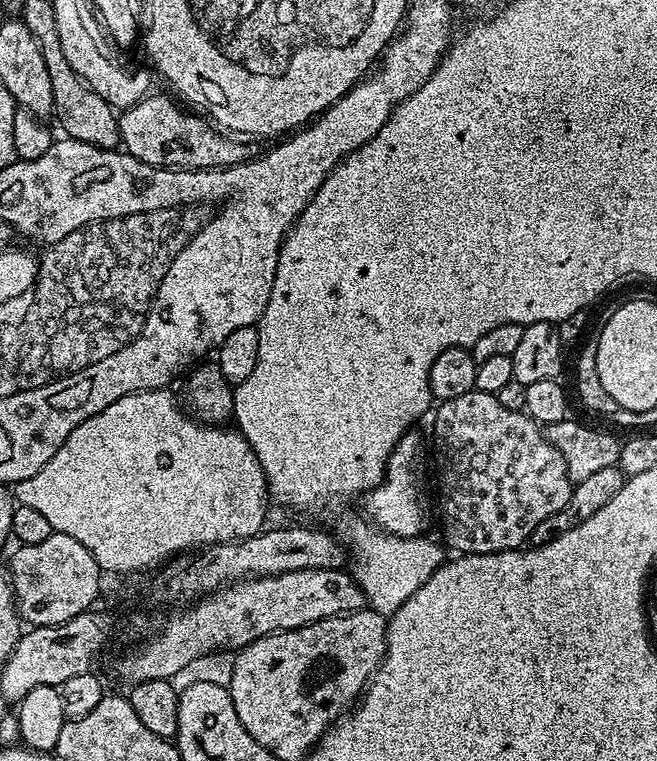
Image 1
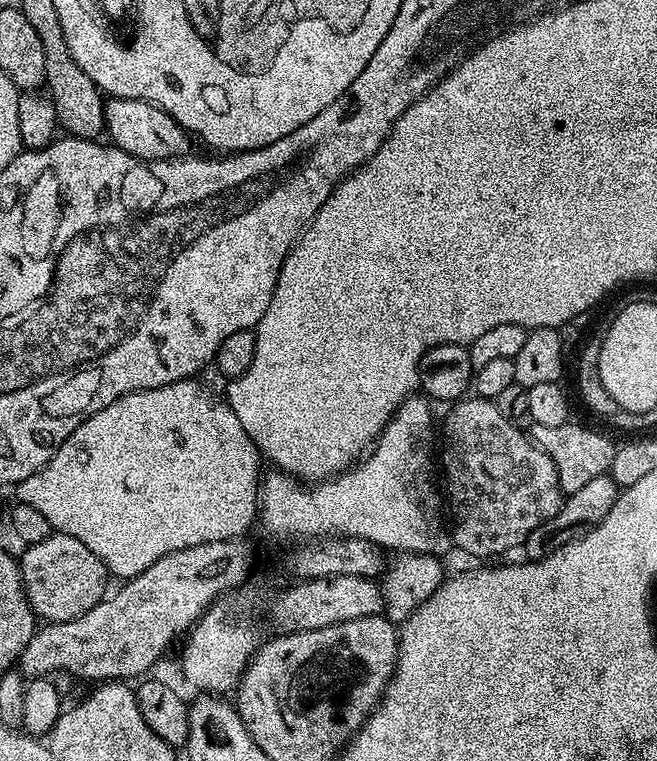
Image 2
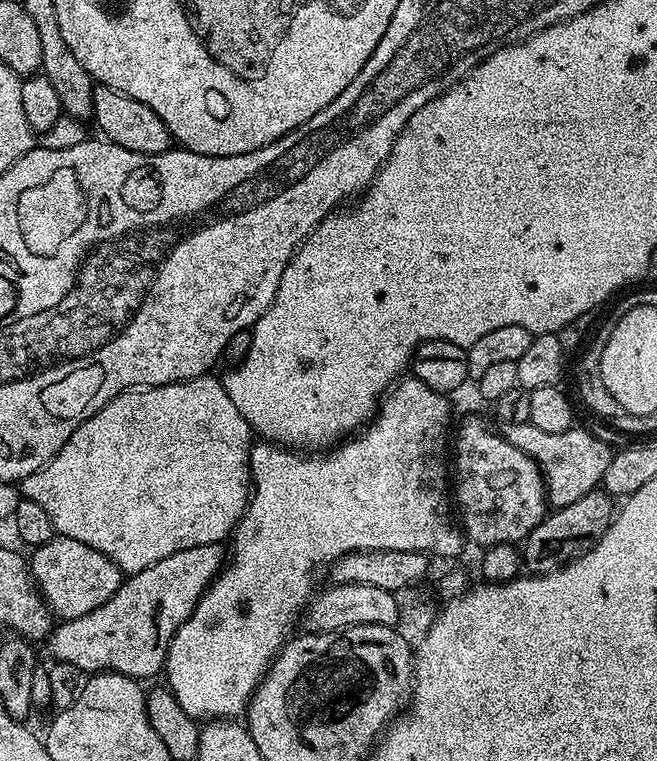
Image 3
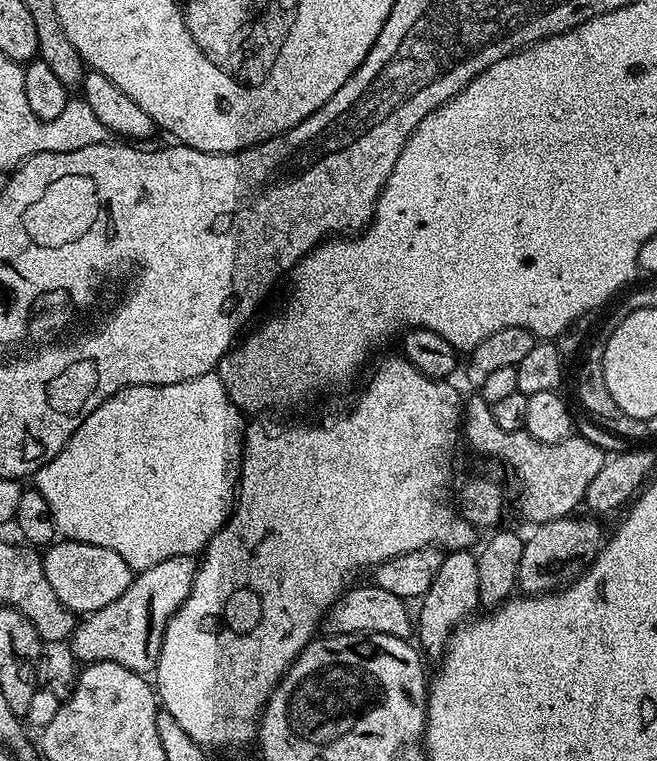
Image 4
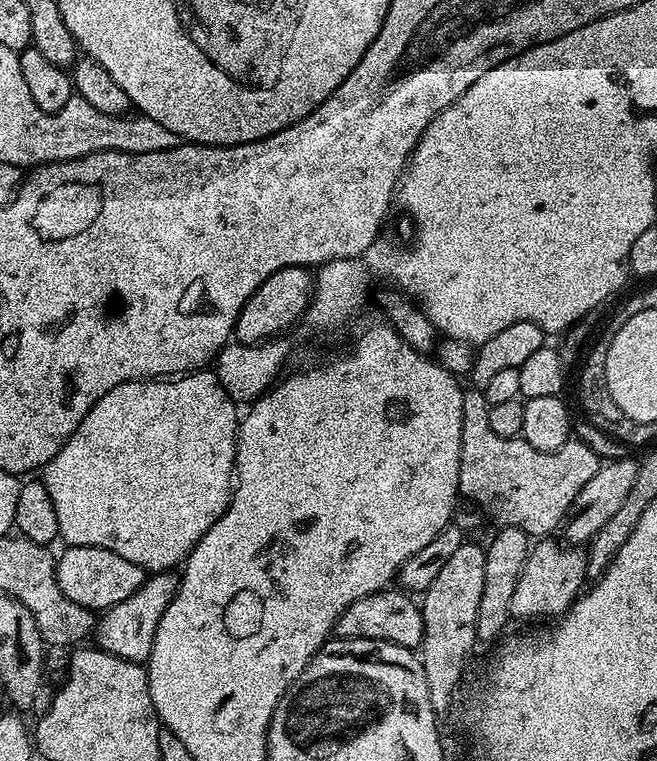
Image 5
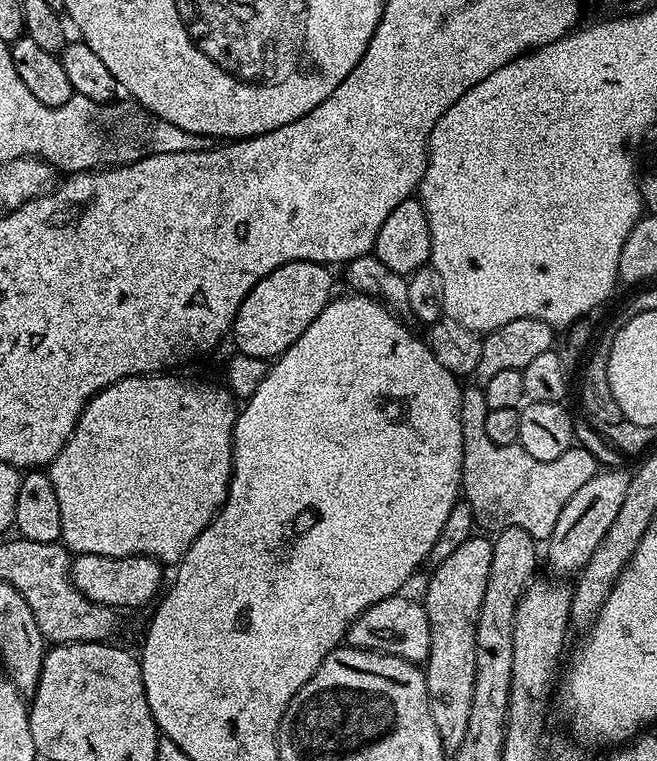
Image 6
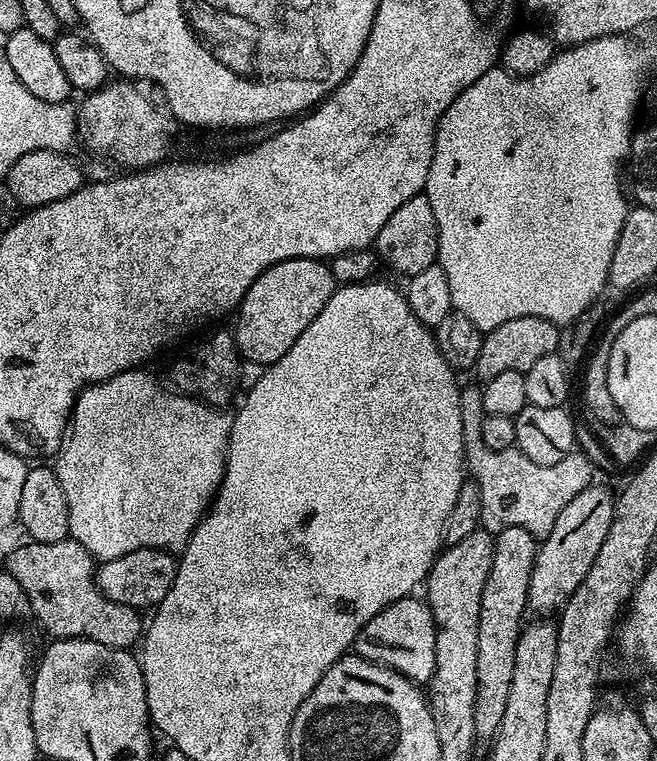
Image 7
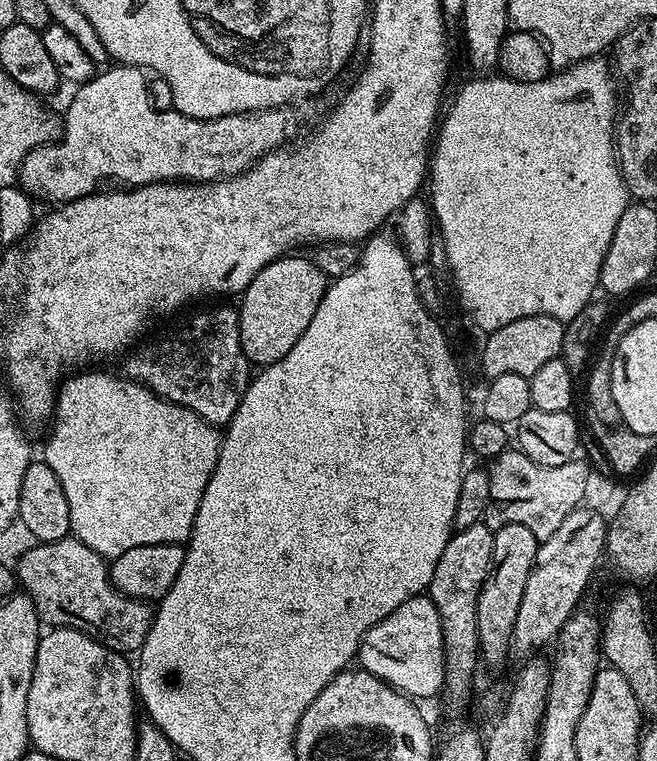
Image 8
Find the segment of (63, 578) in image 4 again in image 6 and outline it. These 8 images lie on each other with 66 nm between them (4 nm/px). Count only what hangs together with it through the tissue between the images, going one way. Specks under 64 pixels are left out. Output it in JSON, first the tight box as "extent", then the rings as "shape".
{"extent":[70,554,165,610],"shape":[[[86,554],[77,555],[73,559],[70,575],[72,585],[88,600],[117,610],[125,610],[124,608],[140,608],[148,603],[151,605],[161,595],[160,583],[164,580],[163,571],[165,572],[165,569],[160,561],[152,556],[118,557]]]}

